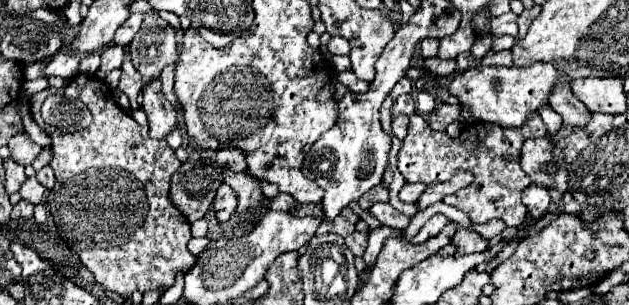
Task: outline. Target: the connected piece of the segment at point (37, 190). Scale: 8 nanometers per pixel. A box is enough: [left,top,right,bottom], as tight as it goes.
[20,177,44,205]

